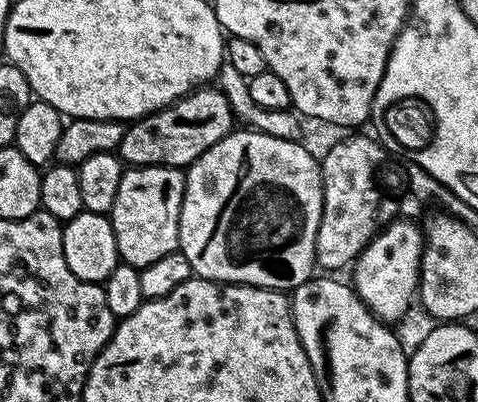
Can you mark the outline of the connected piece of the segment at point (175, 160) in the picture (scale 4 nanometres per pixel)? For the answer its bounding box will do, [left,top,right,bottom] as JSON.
[116,88,235,168]

